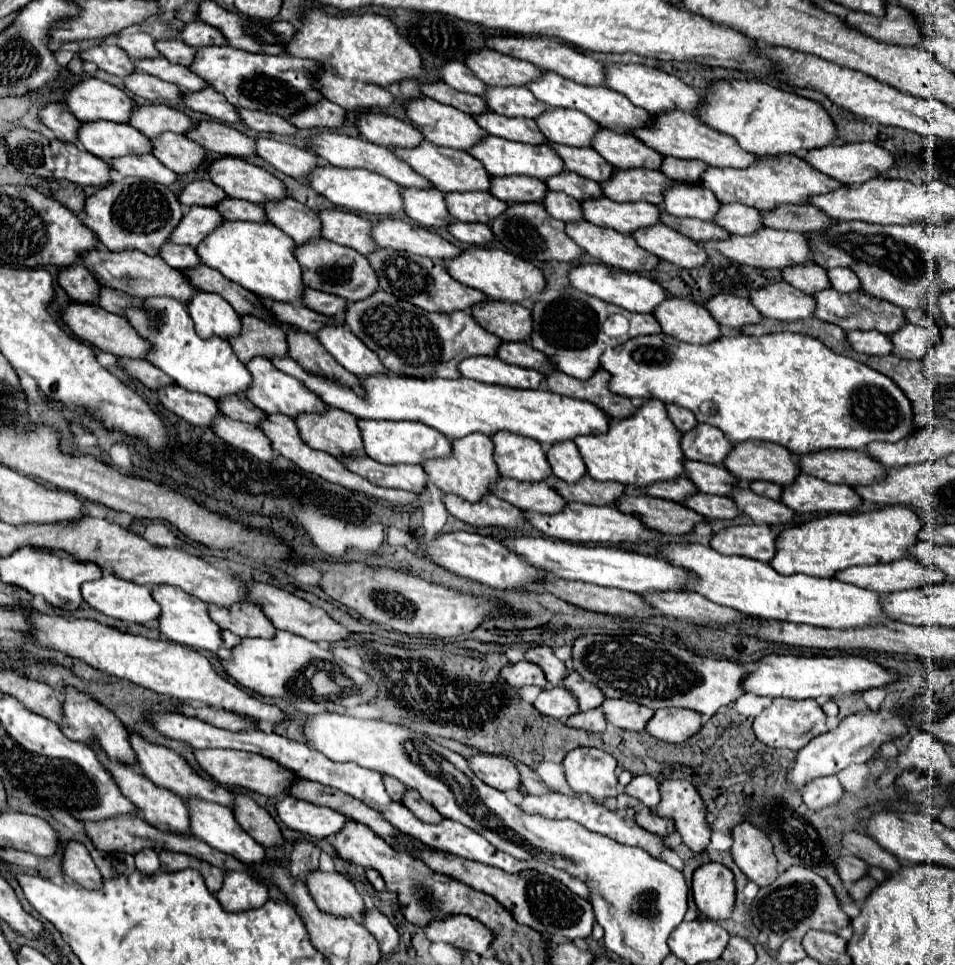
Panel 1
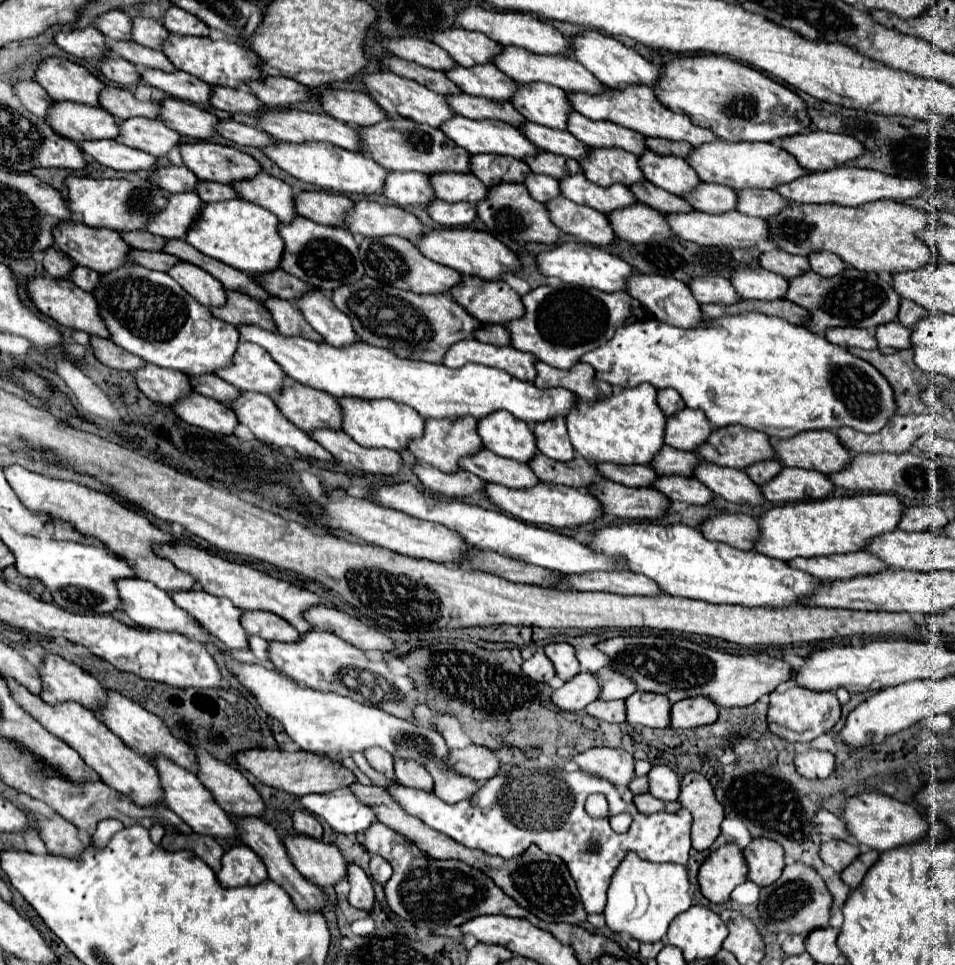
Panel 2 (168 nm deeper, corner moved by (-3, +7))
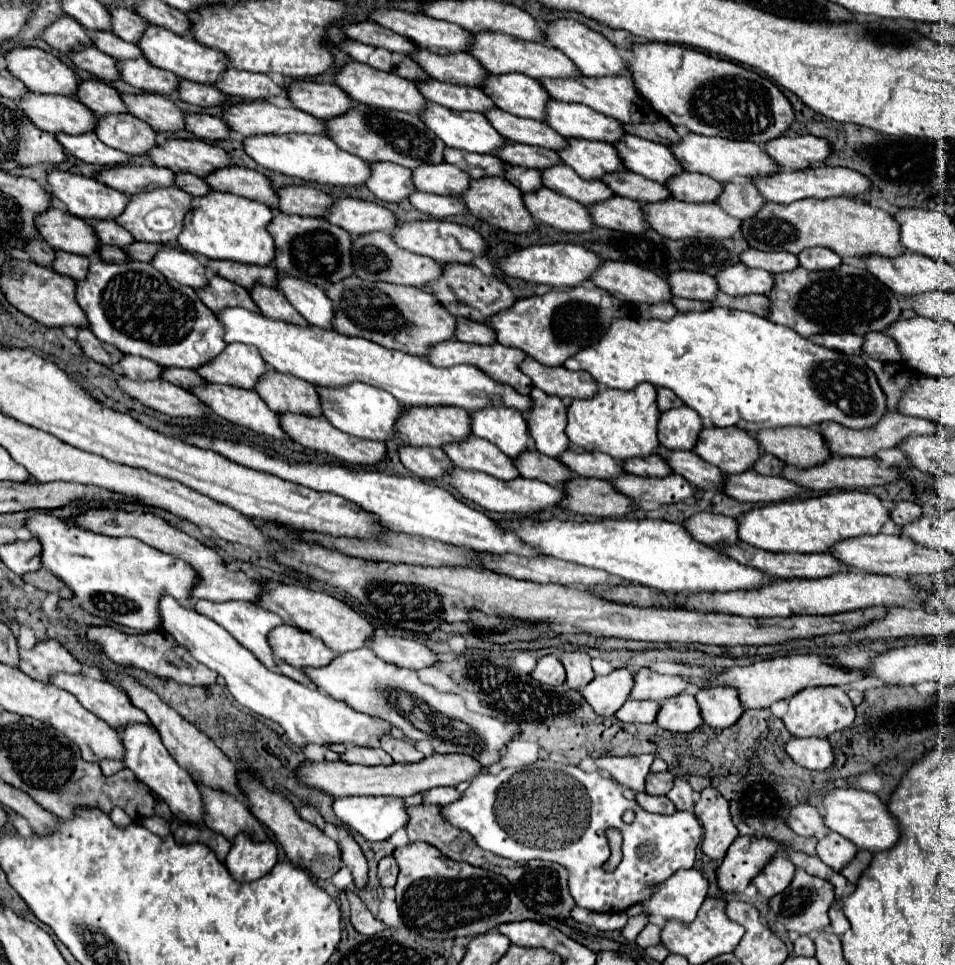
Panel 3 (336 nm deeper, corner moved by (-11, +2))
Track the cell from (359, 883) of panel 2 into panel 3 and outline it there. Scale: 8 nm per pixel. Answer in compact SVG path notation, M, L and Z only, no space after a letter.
M335 826L337 828L337 840L339 840L339 848L341 848L341 860L343 864L351 870L353 880L357 884L357 888L363 888L367 882L367 862L363 856L361 846L353 840L351 832L347 830L347 826Z

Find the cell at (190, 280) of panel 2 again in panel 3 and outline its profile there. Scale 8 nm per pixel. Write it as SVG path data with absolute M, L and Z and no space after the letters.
M165 246L155 254L151 264L167 280L177 280L179 284L191 286L195 290L207 286L207 270L203 266L203 260L191 252L183 252L183 250Z

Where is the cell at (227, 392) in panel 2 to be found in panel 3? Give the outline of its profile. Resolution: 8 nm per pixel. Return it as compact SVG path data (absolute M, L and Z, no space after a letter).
M163 368L161 370L163 380L181 386L181 388L191 388L191 386L199 386L203 384L203 378L197 376L195 370L185 370L185 368Z

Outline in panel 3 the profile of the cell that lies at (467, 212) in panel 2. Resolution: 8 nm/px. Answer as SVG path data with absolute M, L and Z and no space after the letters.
M415 190L407 200L417 210L429 214L431 218L447 218L447 216L461 214L465 210L465 204L459 202L461 198L455 198L455 196L439 196L439 194L429 194L429 192Z

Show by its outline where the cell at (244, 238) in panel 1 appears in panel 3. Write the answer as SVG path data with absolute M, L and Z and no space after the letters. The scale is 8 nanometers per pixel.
M211 190L205 196L195 196L191 210L185 216L183 230L177 244L193 254L217 260L235 260L243 264L267 266L275 258L275 244L267 232L267 224L273 218L273 210L267 204L241 198L227 192Z

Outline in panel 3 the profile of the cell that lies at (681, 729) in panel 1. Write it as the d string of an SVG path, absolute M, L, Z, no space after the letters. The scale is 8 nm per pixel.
M733 686L703 688L695 698L699 702L705 724L711 728L729 728L745 712L739 700L739 692Z

